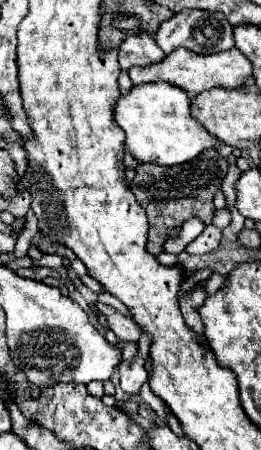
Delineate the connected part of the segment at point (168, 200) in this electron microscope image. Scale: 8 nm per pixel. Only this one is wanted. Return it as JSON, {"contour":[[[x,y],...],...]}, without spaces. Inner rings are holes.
{"contour":[[[216,148],[204,150],[198,158],[180,164],[180,166],[156,166],[156,164],[140,164],[136,168],[136,176],[130,182],[130,190],[134,192],[138,204],[146,206],[150,220],[148,234],[148,252],[160,254],[162,244],[168,240],[168,228],[182,226],[190,216],[200,218],[204,224],[212,222],[214,204],[212,198],[220,190],[220,184],[228,172],[228,160],[220,158]]]}

